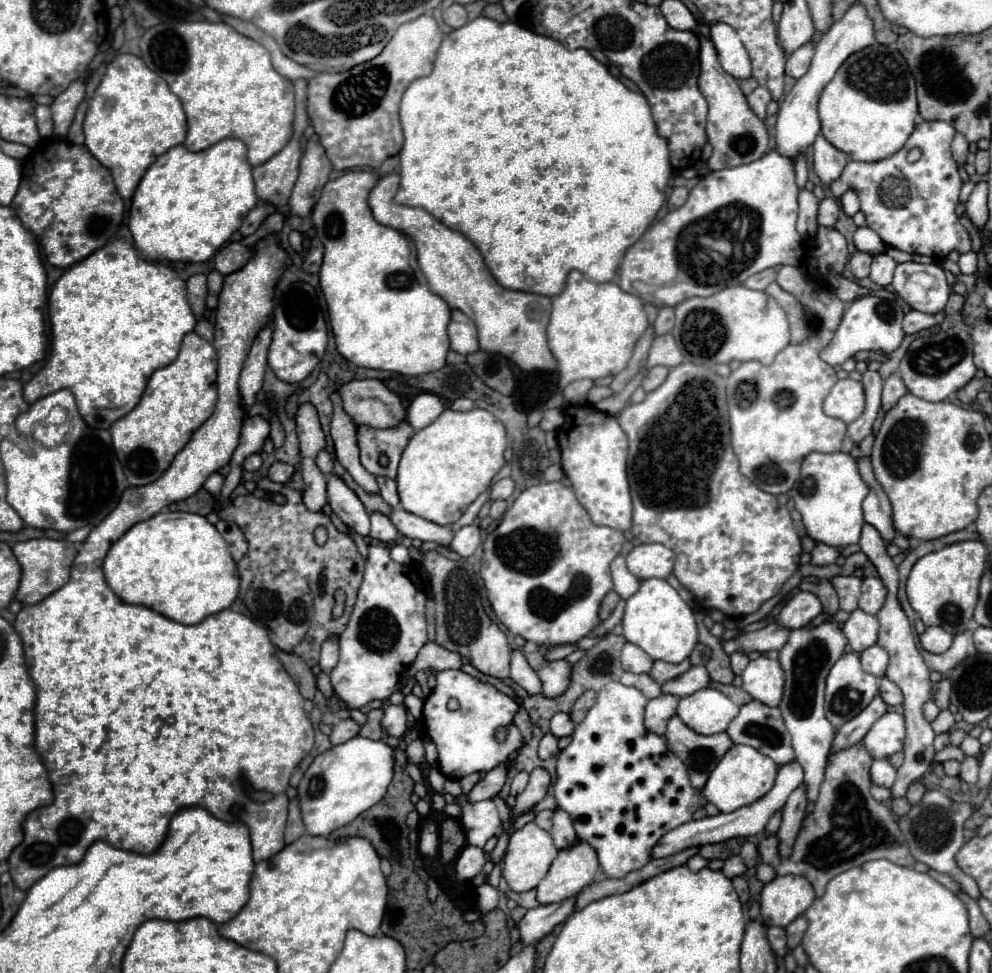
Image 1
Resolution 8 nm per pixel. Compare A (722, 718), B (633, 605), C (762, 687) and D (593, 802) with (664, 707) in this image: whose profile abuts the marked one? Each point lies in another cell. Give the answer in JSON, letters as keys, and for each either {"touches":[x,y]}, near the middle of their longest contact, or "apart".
{"A":{"touches":[677,705]},"B":"apart","C":"apart","D":{"touches":[644,722]}}

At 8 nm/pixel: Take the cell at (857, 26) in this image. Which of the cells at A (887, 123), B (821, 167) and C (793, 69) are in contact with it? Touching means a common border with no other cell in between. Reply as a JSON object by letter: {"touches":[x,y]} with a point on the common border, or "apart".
{"A":{"touches":[843,62]},"B":{"touches":[813,141]},"C":{"touches":[810,63]}}

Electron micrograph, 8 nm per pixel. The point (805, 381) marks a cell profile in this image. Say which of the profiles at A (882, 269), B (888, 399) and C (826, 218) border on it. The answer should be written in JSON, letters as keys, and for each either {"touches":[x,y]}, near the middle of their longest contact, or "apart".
{"A":"apart","B":"apart","C":"apart"}

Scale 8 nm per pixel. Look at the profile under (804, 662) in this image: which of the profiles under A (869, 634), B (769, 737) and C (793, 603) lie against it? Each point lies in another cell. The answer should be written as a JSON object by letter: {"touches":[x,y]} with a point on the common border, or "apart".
{"A":{"touches":[845,636]},"B":{"touches":[787,731]},"C":{"touches":[800,626]}}

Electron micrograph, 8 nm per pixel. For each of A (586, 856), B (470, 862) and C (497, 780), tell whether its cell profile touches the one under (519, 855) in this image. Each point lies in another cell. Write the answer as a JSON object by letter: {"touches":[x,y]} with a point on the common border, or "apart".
{"A":{"touches":[547,871]},"B":"apart","C":"apart"}

